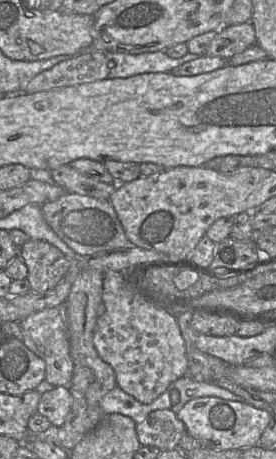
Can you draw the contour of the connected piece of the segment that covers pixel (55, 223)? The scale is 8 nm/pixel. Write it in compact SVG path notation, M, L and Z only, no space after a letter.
M66 193L54 201L42 204L41 210L57 236L80 256L91 257L132 246L113 206L107 200Z

